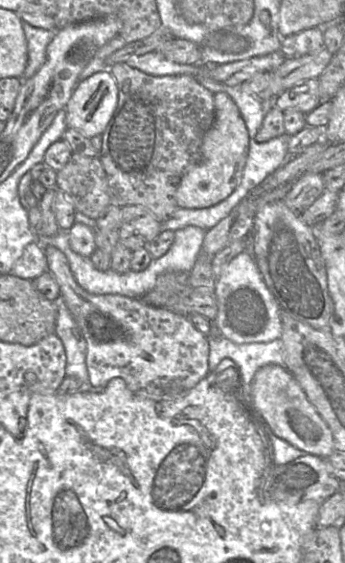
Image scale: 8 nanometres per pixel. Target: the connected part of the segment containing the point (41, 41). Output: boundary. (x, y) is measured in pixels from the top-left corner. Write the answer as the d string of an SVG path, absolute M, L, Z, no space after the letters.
M22 22L22 27L27 40L28 62L21 80L26 81L46 62L47 46L53 40L56 31L33 27L26 22Z

